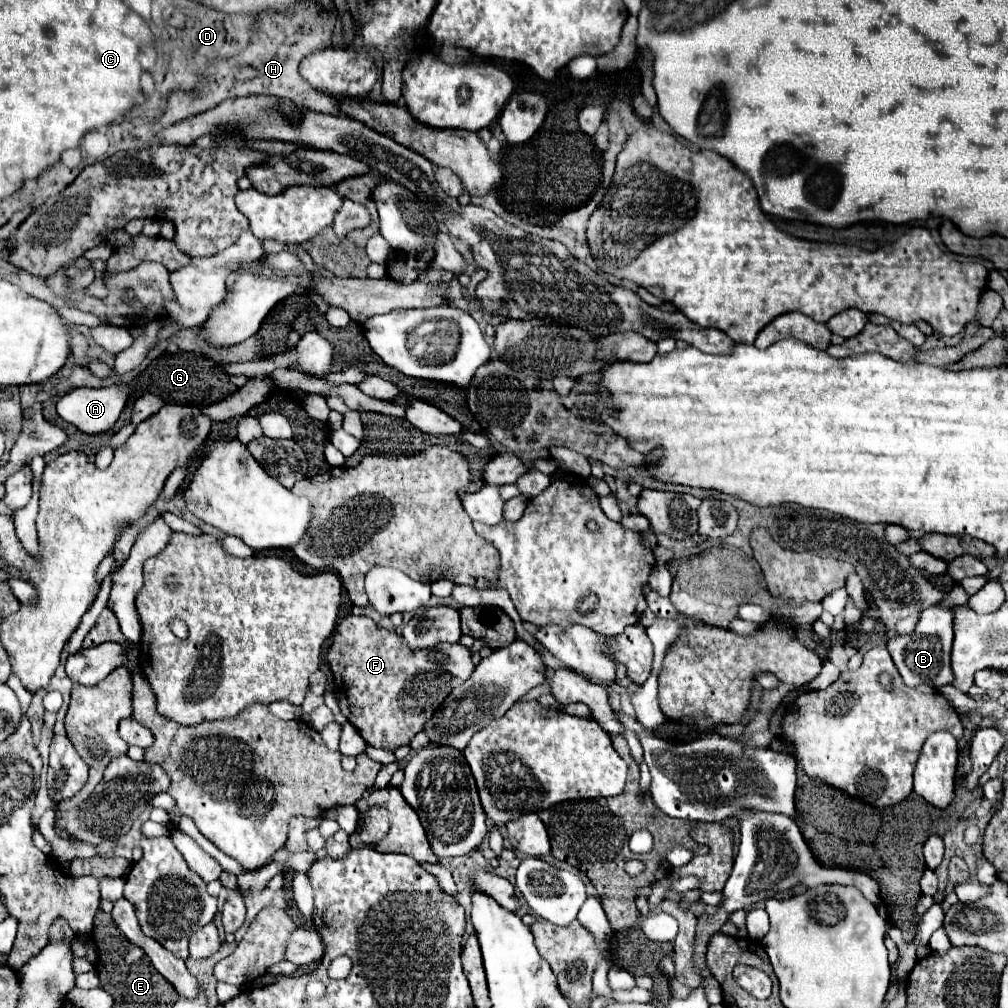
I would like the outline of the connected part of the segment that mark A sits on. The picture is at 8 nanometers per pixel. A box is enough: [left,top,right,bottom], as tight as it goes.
[57,381,129,433]

